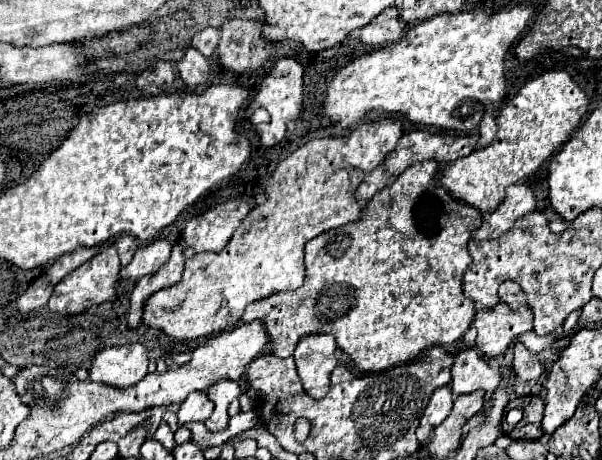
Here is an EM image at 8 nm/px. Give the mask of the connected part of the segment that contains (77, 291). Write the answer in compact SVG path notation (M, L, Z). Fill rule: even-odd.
M114 245L104 247L96 257L92 257L90 261L86 261L84 265L80 265L78 269L74 269L70 275L66 275L56 287L54 287L54 295L48 301L48 307L52 313L80 313L86 311L92 305L100 305L104 301L108 301L110 297L116 295L116 281L118 281L118 273L120 273L120 257Z

